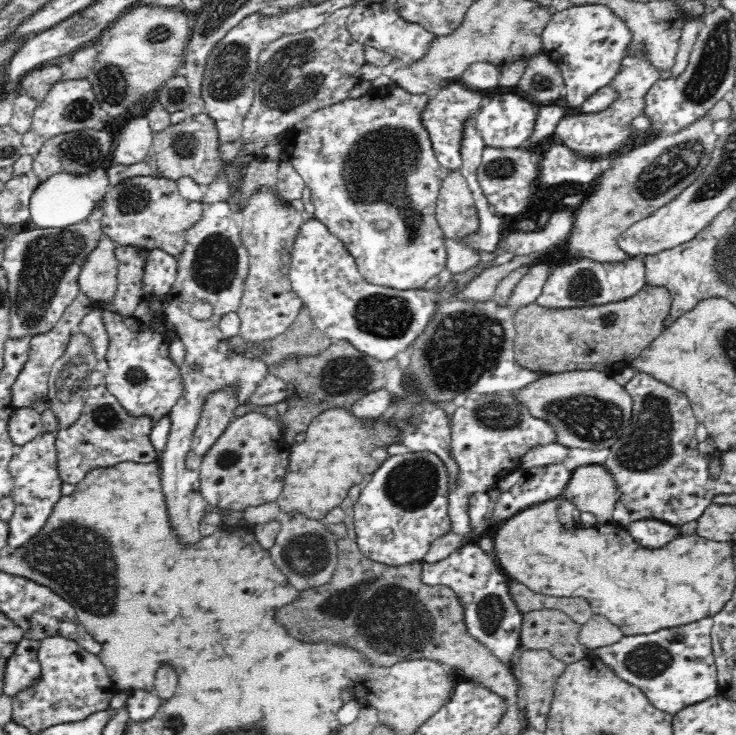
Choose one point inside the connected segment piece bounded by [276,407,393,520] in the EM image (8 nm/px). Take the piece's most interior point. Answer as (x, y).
(335, 455)

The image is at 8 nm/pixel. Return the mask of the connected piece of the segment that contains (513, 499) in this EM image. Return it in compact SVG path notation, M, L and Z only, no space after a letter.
M563 463L525 469L510 492L500 492L490 514L494 520L504 521L530 506L561 497L572 473Z

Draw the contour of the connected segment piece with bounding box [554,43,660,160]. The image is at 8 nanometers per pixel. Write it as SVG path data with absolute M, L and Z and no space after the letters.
M640 43L632 54L627 55L622 60L620 74L612 80L612 84L608 84L612 85L619 93L618 100L612 104L611 108L608 108L608 111L598 112L598 114L570 111L558 121L554 136L560 136L562 138L560 142L571 148L574 153L582 157L593 156L596 159L603 160L605 154L610 154L615 150L632 145L635 131L629 130L628 123L632 118L642 115L644 94L660 78L658 68L650 61L650 57L648 57L648 53L646 53L644 48L646 48L646 43Z

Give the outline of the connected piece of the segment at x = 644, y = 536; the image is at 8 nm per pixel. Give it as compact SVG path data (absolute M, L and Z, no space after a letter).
M654 519L628 523L625 529L638 543L646 547L663 547L676 535L681 534L678 526Z

